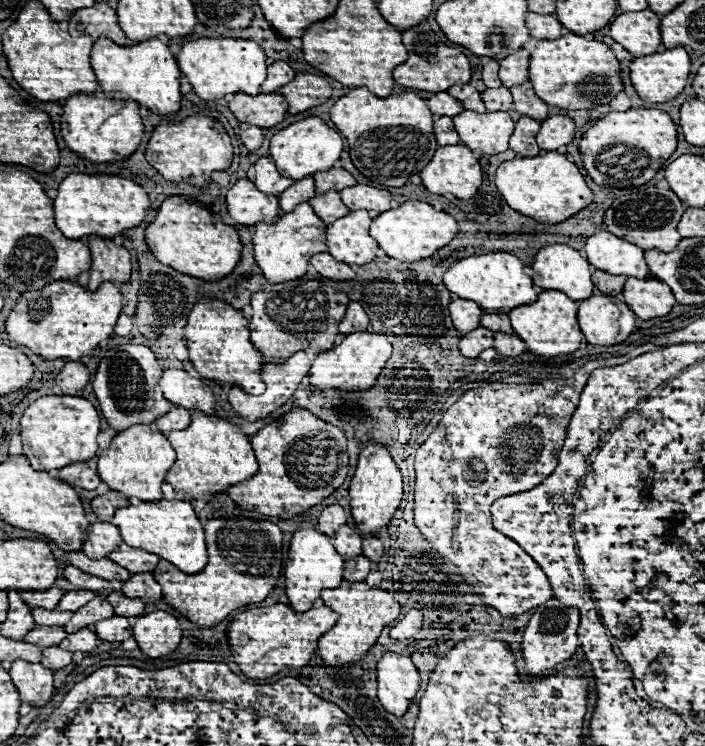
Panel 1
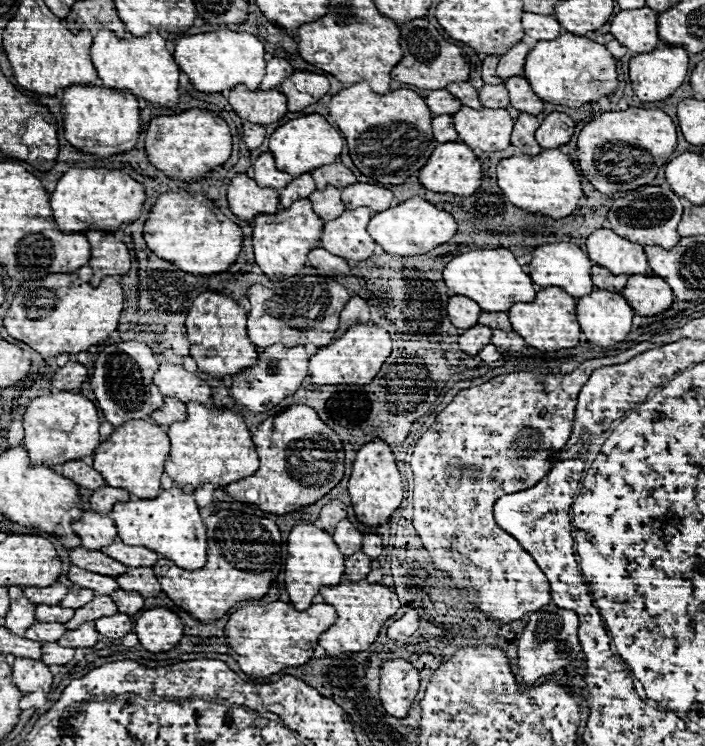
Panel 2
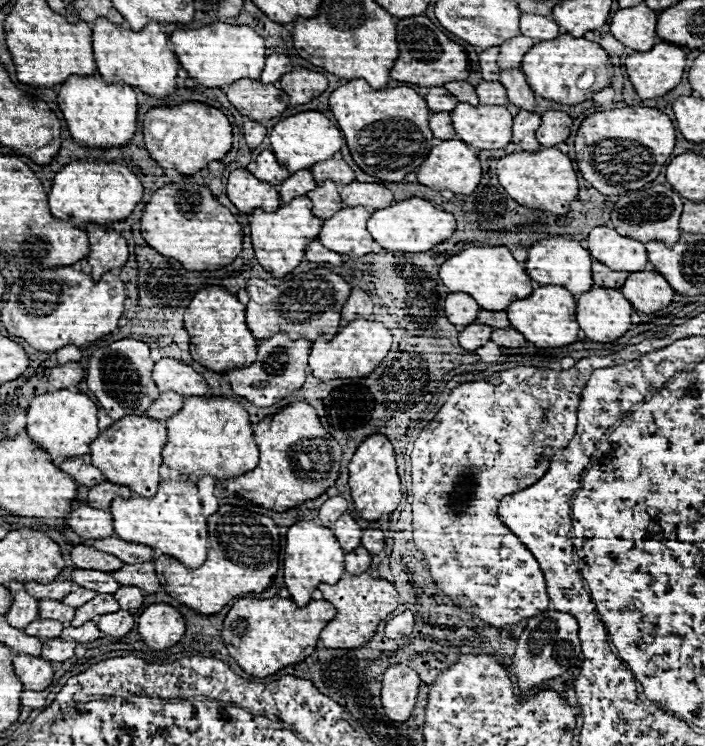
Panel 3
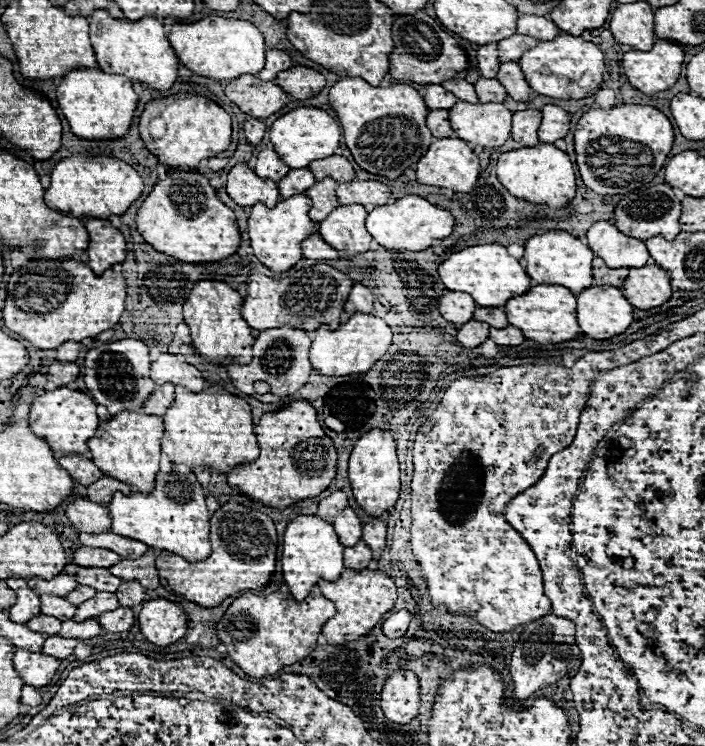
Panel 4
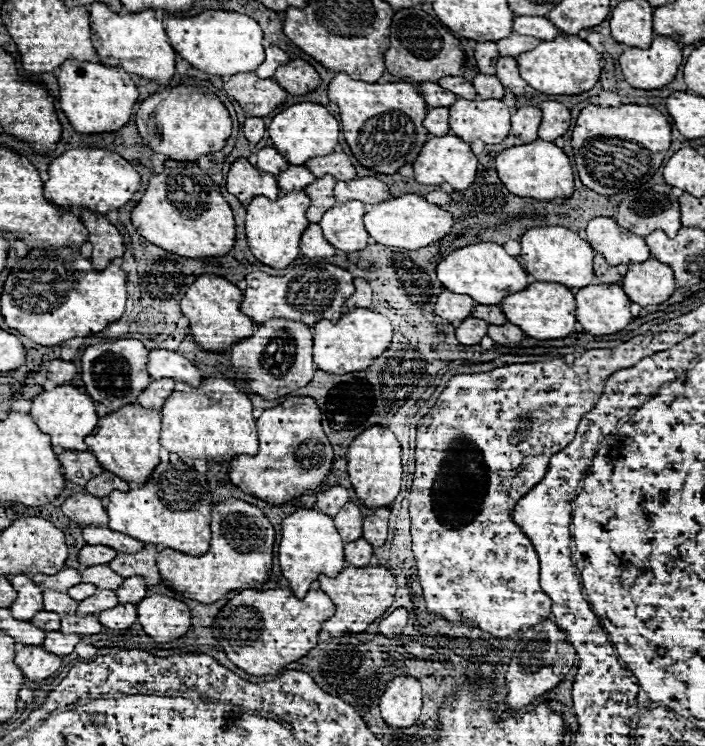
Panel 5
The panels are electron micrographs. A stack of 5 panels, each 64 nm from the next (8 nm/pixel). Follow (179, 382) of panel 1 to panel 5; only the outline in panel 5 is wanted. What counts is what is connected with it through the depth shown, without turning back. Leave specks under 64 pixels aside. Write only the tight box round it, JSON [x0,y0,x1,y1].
[148,350,202,386]

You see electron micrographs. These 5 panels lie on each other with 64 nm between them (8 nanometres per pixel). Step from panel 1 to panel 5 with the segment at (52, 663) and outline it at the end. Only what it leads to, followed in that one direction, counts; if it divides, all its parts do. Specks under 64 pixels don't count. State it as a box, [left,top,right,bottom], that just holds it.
[42,632,80,656]

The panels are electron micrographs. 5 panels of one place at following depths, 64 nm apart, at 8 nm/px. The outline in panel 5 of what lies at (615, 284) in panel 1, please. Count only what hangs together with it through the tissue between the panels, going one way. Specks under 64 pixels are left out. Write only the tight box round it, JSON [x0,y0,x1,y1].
[594,254,628,284]

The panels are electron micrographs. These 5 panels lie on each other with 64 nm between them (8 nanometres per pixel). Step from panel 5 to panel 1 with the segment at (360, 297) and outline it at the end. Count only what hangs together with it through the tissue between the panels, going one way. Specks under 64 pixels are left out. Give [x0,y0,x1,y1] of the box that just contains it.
[338,302,368,334]

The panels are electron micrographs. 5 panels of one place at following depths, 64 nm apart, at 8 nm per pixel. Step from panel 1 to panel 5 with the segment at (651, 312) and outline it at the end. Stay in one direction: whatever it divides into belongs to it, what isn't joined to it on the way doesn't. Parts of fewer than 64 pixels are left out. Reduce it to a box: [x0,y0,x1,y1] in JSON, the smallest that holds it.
[622,258,676,306]

